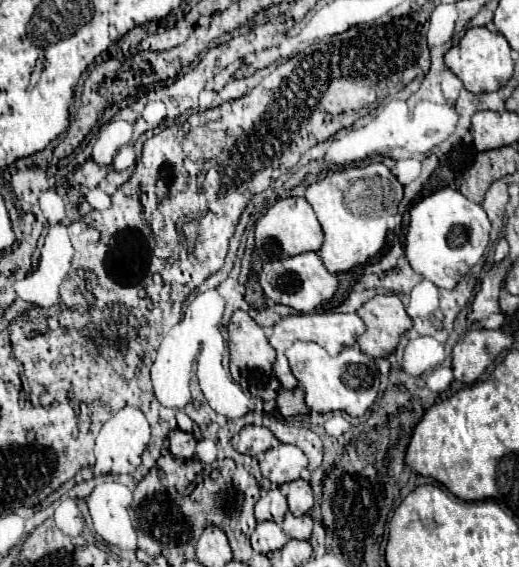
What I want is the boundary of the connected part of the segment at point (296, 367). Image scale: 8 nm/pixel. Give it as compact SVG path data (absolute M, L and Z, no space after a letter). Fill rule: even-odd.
M296 341L286 349L286 357L294 377L304 389L306 405L316 413L344 411L350 417L362 417L374 403L380 387L380 373L374 359L364 355L358 345L344 349L340 355L332 357L316 343Z

